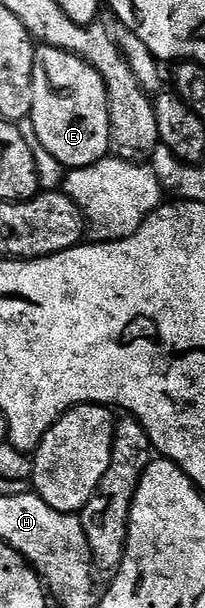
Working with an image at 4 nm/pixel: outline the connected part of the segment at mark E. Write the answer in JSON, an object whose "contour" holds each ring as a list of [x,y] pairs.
{"contour":[[[38,45],[35,49],[33,65],[33,109],[31,129],[36,145],[42,146],[61,165],[69,170],[81,169],[106,157],[110,153],[109,144],[109,97],[105,81],[100,72],[90,62],[84,62],[77,54],[60,50],[54,46]]]}

